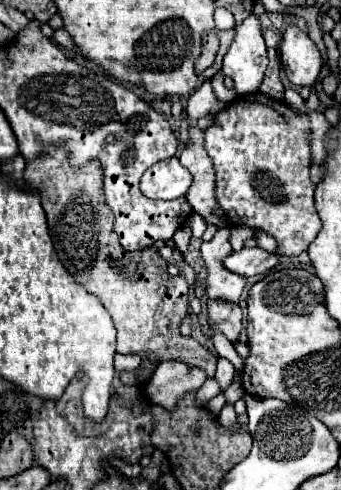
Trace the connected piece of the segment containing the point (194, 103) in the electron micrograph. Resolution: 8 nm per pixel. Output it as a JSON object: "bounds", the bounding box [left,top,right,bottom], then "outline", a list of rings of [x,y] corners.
{"bounds":[186,82,226,120],"outline":[[[210,82],[202,84],[190,98],[188,98],[188,104],[186,104],[186,112],[188,112],[188,118],[190,120],[198,120],[202,116],[212,116],[214,112],[220,111],[226,108],[226,104],[220,102],[214,92],[212,92],[212,86]]]}

